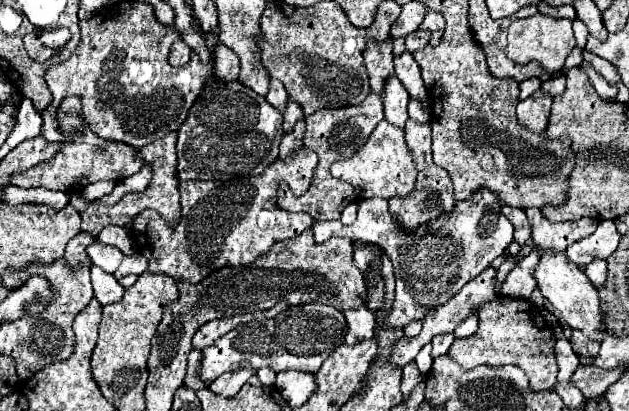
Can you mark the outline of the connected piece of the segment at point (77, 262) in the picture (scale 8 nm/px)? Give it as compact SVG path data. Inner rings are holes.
M79 232L75 238L69 240L65 250L65 262L71 270L79 270L81 266L91 266L91 258L87 254L87 246L91 246L97 238L89 232Z

